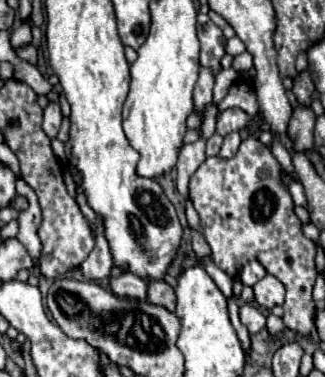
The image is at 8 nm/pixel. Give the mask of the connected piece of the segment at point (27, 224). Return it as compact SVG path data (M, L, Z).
M24 180L16 182L16 190L18 190L18 194L26 196L30 202L30 206L18 216L18 236L16 238L26 246L26 250L30 252L32 258L38 258L40 250L42 250L42 242L38 236L38 226L42 222L38 198L36 198L34 190L28 184L24 184Z

